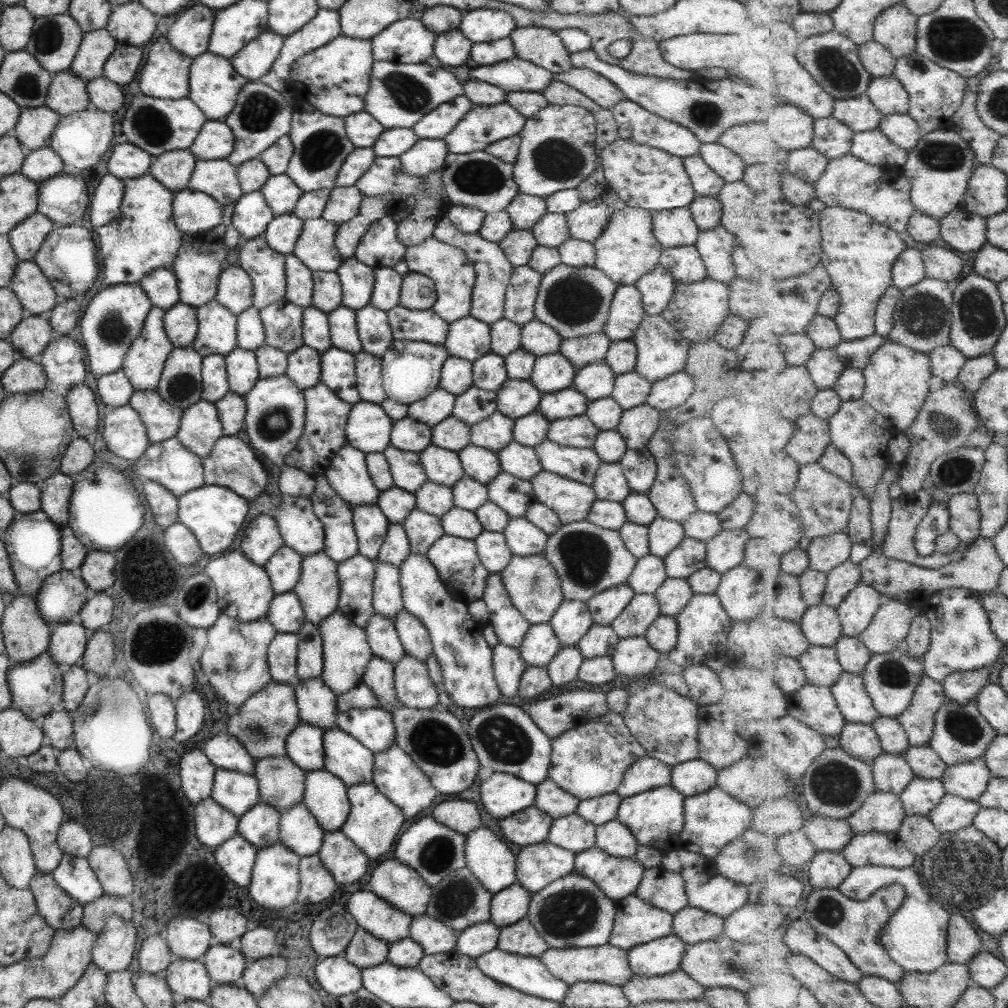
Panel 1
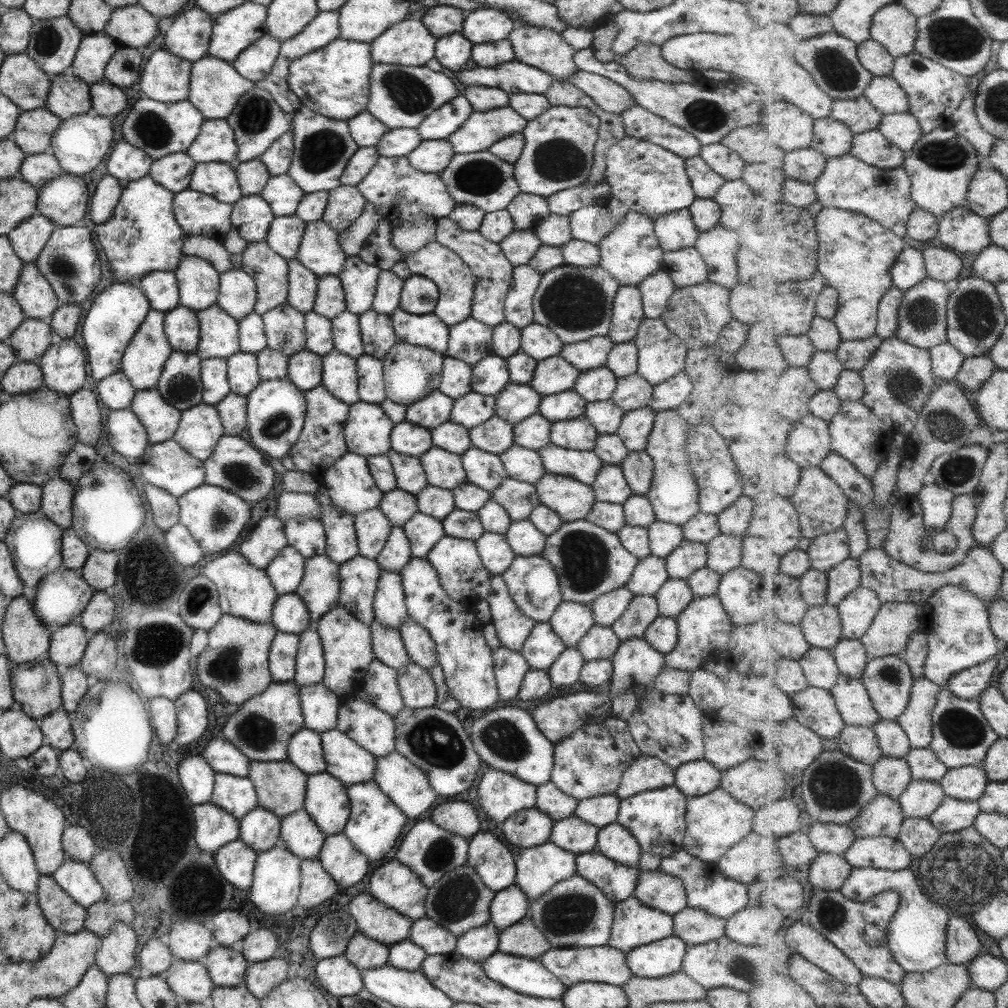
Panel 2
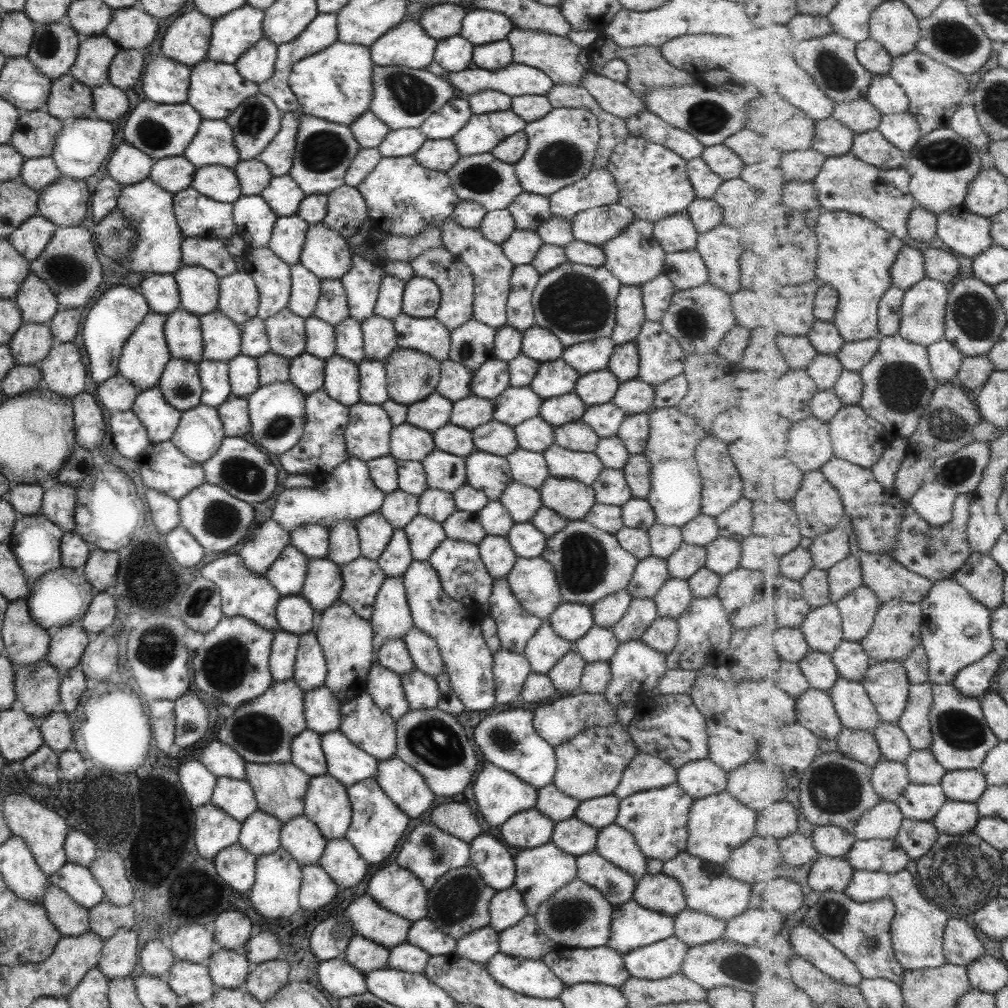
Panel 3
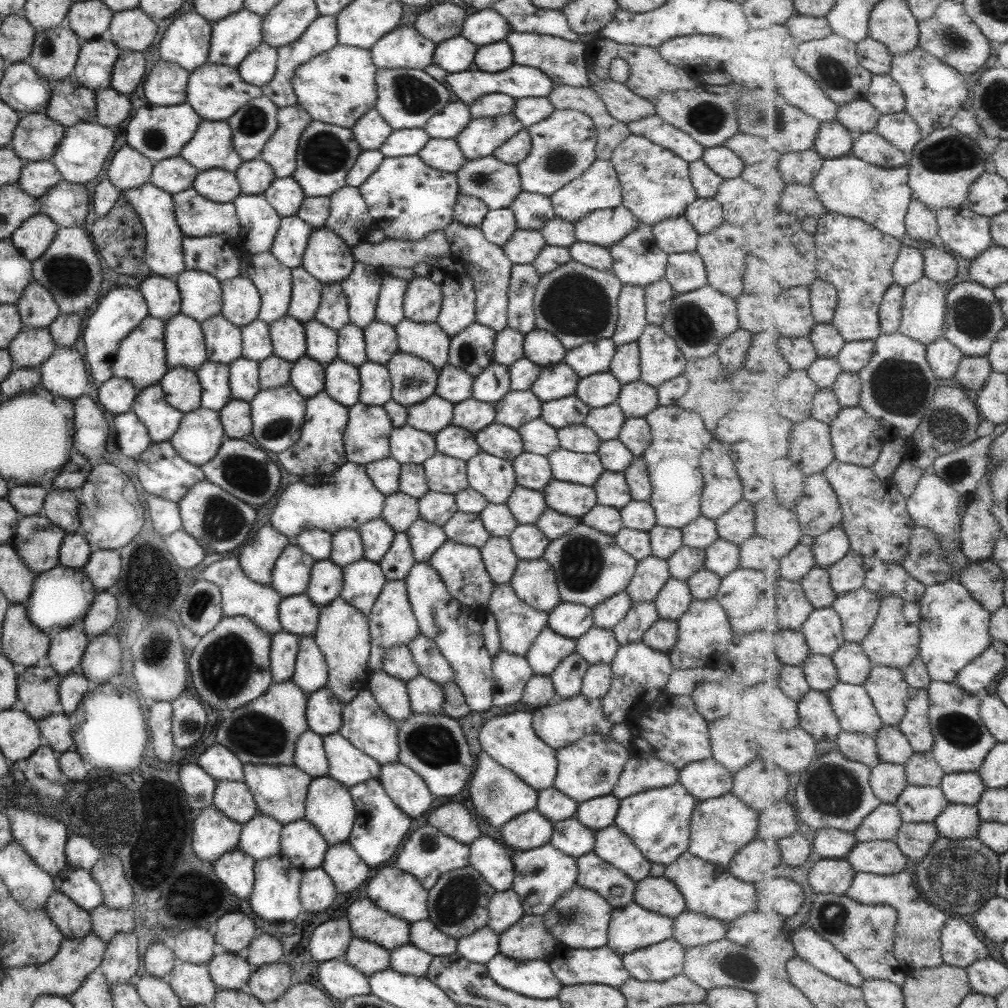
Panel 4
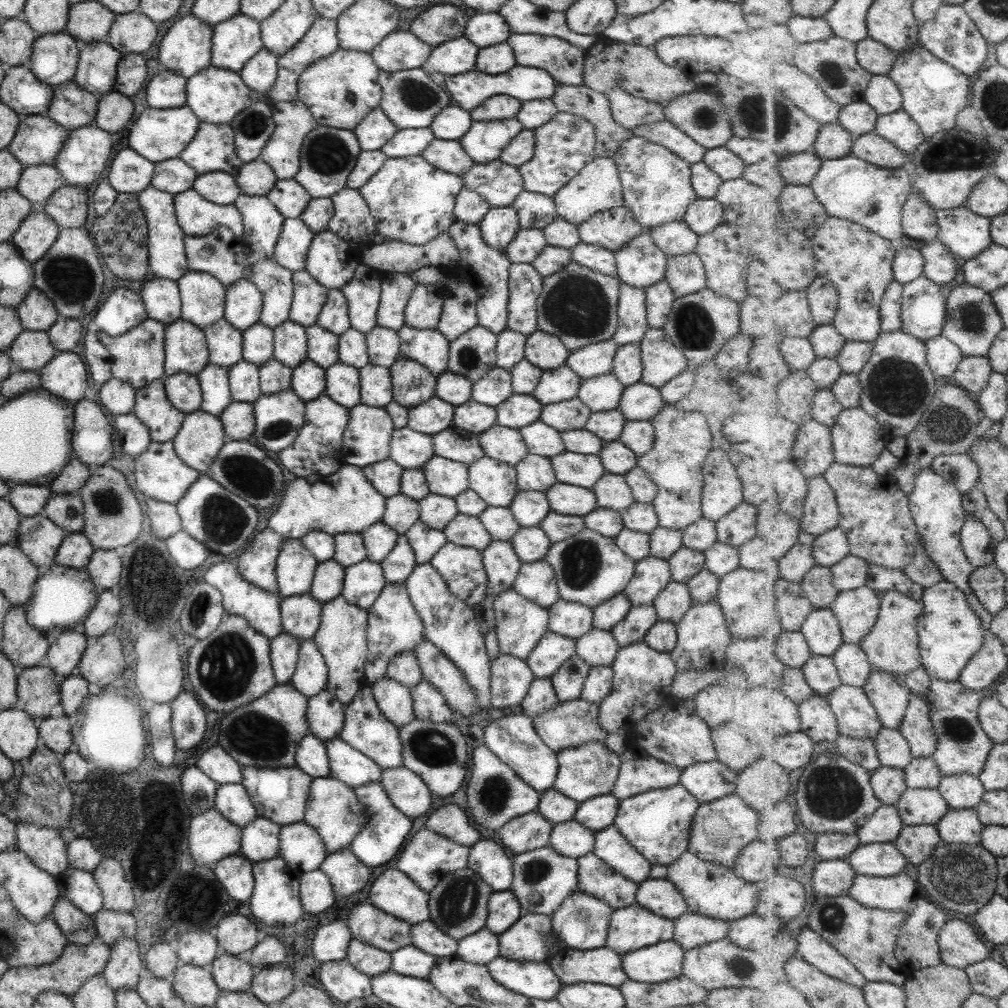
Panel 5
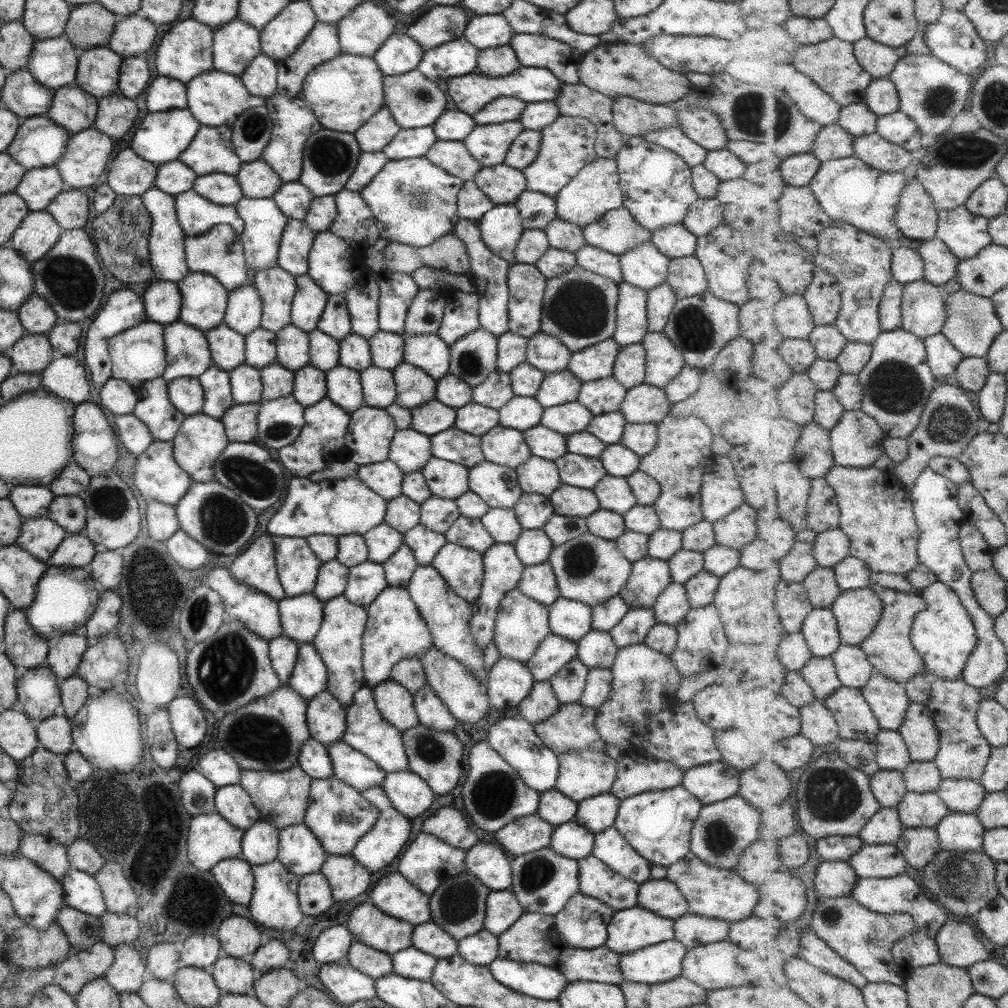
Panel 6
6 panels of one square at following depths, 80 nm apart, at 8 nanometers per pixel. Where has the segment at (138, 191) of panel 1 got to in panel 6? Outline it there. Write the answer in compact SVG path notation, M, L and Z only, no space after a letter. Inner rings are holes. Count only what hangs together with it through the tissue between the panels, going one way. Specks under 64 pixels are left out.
M154 187L145 191L139 198L145 210L149 213L151 220L148 253L150 256L150 267L152 268L153 279L176 283L178 280L185 278L185 276L190 273L190 270L185 262L183 253L184 235L176 220L174 198Z

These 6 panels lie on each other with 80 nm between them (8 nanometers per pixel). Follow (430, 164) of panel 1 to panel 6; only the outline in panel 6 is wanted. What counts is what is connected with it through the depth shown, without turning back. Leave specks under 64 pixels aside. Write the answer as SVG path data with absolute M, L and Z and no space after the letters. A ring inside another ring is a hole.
M436 140L424 158L462 182L473 181L482 168L481 164L467 153L462 141Z

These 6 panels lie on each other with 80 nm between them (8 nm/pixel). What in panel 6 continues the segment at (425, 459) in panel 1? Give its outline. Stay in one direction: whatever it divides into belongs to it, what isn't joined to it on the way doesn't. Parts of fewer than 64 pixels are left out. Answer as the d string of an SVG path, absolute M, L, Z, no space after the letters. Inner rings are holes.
M435 457L421 468L425 484L432 496L454 500L468 491L468 468Z

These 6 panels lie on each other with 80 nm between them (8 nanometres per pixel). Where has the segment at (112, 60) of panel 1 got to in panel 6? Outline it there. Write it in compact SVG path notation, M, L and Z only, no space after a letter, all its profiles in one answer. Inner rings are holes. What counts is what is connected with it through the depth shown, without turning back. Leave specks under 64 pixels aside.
M122 57L119 67L118 90L125 98L143 94L149 84L149 70L145 60Z

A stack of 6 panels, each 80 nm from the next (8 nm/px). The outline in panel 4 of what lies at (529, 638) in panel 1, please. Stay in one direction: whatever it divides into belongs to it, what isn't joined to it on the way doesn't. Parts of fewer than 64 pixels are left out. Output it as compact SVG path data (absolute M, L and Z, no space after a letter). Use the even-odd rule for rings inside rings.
M547 626L535 637L525 661L532 675L549 676L563 658L574 653L574 639L563 638Z

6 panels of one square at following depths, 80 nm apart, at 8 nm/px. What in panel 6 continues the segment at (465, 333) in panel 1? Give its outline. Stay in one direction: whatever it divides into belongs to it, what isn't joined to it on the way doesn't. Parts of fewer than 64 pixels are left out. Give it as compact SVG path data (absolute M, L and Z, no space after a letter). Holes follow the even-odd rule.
M481 327L462 336L449 346L448 373L471 388L481 384L496 371L496 344L496 337Z

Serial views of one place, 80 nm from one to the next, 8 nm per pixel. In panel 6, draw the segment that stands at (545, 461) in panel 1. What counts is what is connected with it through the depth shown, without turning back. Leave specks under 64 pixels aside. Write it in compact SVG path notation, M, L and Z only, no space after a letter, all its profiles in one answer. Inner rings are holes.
M566 452L553 462L556 464L561 484L580 489L591 491L606 474L599 458Z

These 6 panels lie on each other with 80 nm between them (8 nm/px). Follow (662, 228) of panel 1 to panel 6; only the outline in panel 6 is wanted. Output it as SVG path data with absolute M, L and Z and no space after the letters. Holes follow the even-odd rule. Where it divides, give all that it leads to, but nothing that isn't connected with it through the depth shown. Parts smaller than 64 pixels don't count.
M681 223L651 233L650 242L668 259L691 256L696 247L696 237L687 232Z

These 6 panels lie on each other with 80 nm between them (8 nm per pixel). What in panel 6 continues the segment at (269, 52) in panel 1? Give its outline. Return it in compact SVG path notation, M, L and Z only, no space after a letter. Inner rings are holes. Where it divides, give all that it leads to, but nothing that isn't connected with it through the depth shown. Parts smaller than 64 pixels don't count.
M258 54L240 74L245 90L253 96L267 98L276 93L277 65L262 54Z

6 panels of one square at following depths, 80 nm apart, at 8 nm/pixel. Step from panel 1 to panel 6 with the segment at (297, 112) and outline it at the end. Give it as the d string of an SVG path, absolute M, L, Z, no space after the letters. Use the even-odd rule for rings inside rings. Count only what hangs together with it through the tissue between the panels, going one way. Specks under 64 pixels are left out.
M321 128L306 140L301 156L301 175L297 182L309 190L313 197L334 196L344 189L346 181L355 171L359 156L360 148L353 134Z

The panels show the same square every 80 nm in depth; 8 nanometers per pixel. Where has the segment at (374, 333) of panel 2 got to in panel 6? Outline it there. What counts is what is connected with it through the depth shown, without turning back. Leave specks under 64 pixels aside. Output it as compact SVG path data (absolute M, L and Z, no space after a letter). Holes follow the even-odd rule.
M378 330L367 342L373 366L392 371L402 362L404 338L401 335Z

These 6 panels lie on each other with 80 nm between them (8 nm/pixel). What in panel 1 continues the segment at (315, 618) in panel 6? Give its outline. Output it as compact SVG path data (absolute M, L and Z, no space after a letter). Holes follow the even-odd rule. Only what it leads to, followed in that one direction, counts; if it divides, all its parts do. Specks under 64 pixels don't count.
M292 591L275 594L268 606L266 619L273 625L276 633L294 634L306 621L299 599Z

